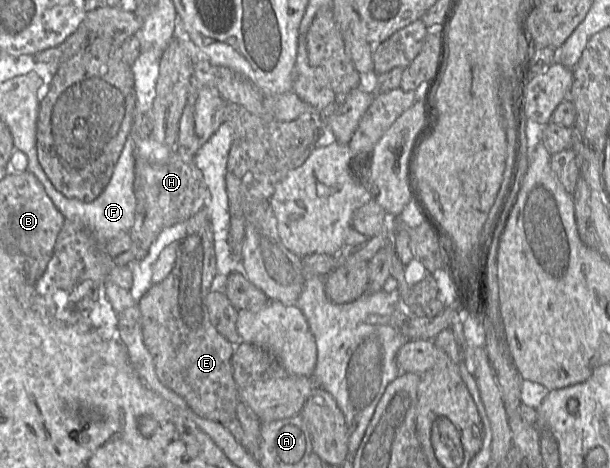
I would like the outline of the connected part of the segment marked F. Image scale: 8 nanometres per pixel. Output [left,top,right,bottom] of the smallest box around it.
[35,134,136,246]

